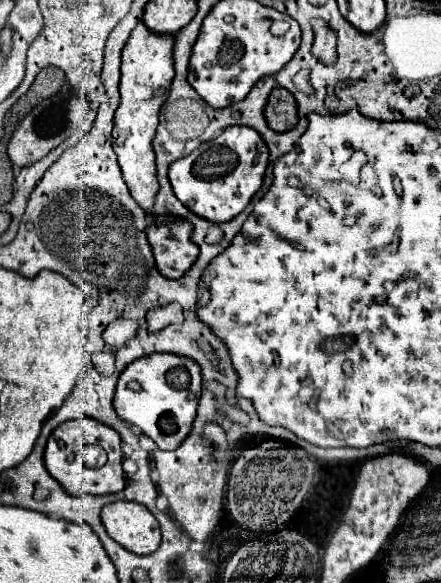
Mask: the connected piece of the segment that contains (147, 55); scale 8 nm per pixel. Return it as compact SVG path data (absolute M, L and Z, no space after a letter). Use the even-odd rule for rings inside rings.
M139 22L131 32L127 44L123 46L123 54L121 54L121 82L119 82L121 102L115 112L113 150L119 158L119 166L131 196L145 212L153 210L155 196L159 192L155 152L151 140L159 124L159 110L167 100L171 80L175 76L171 48L173 48L173 36L153 34L145 28L145 24Z

